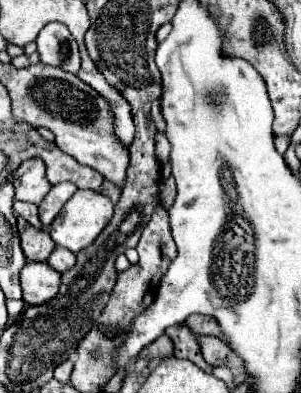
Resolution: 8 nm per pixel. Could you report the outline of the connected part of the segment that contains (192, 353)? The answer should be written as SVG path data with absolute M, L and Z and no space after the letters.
M175 324L175 326L169 326L165 330L165 334L173 340L175 344L175 356L177 358L185 358L185 360L191 360L193 364L197 364L199 368L203 368L205 372L211 372L211 366L203 360L201 356L201 348L199 348L199 342L197 342L197 336L193 332L189 332L189 328L185 324Z

